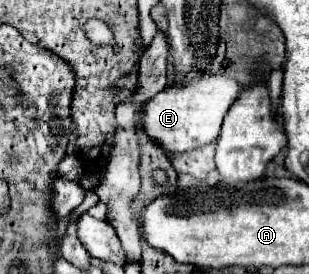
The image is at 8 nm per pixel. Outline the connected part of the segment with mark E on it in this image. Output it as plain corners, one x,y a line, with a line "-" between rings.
201,75
195,79
187,79
187,83
169,85
153,99
149,99
143,105
143,117
139,125
149,135
149,139
157,141
165,151
191,151
213,143
219,137
223,117
241,91
243,87
239,83
223,75

